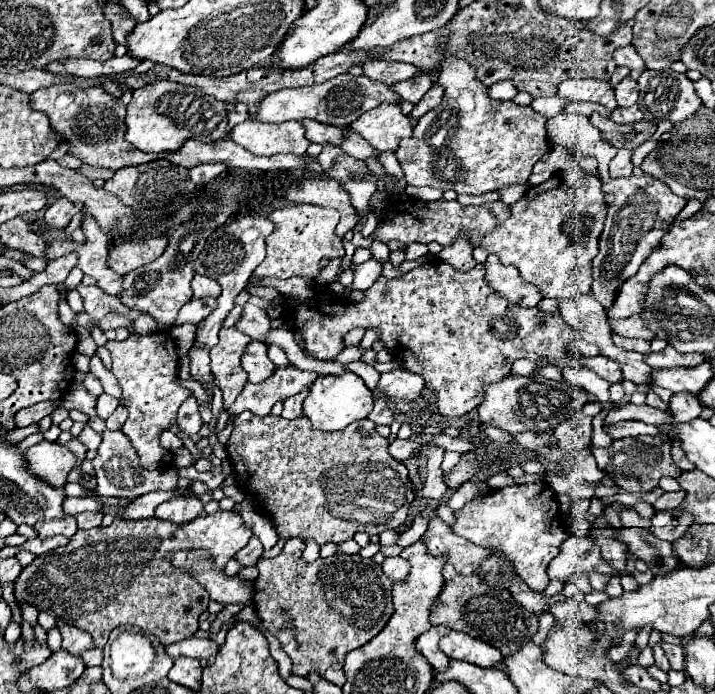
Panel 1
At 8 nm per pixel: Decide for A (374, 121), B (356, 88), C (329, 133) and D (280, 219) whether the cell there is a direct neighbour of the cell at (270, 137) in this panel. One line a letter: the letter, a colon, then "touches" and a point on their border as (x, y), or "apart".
A: apart
B: touches (273, 123)
C: touches (305, 132)
D: apart

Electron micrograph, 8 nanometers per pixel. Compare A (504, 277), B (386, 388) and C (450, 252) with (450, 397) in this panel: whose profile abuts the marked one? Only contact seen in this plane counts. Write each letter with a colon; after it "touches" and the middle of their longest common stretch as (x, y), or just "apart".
A: touches (502, 295)
B: touches (417, 373)
C: touches (453, 266)

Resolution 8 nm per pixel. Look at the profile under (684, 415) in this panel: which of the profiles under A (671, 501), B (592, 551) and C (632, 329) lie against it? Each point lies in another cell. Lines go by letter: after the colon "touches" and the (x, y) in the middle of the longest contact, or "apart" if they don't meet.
A: apart
B: apart
C: apart

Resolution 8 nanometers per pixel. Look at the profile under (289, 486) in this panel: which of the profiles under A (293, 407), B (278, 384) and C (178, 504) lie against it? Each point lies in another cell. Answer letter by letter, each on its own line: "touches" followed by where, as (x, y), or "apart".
A: touches (290, 419)
B: touches (252, 413)
C: apart

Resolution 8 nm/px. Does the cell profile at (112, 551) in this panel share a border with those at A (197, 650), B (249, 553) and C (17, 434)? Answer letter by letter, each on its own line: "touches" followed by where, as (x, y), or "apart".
A: touches (179, 640)
B: touches (241, 547)
C: apart

